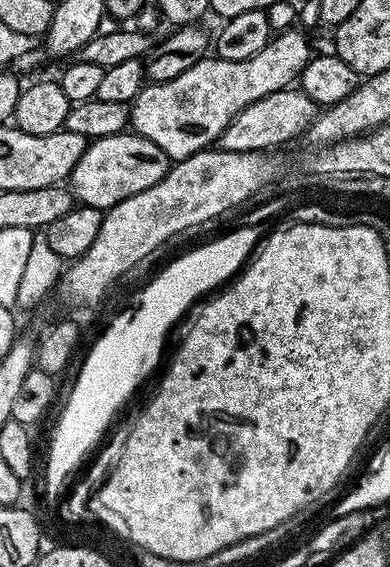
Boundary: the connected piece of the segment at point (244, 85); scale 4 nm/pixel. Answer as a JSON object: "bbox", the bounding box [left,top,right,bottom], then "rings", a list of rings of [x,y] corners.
{"bbox":[131,26,311,162],"rings":[[[294,26],[276,33],[259,54],[243,58],[243,62],[206,58],[195,62],[191,70],[183,70],[179,78],[162,84],[146,83],[131,103],[132,131],[155,142],[173,162],[216,145],[239,110],[300,81],[302,70],[309,65],[311,51],[308,38],[299,29]]]}

